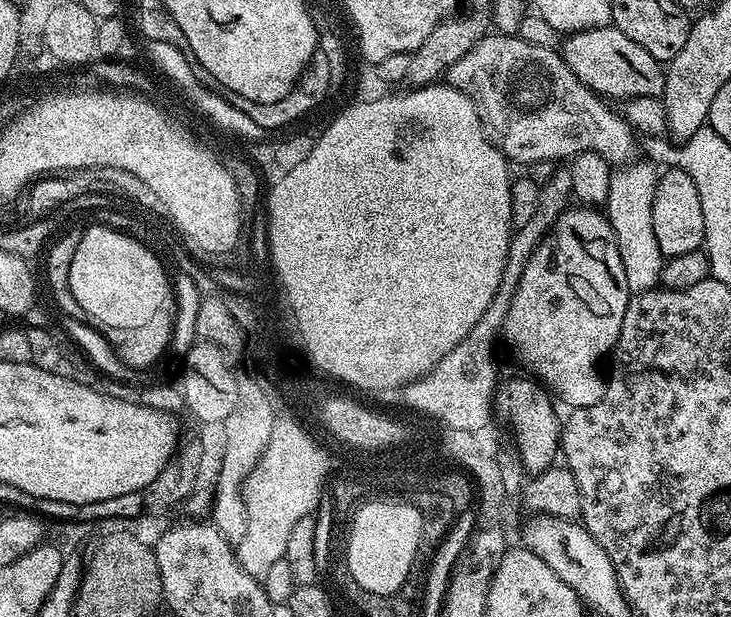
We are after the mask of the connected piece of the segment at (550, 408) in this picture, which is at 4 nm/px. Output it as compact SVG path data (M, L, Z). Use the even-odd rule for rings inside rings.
M535 379L512 380L495 393L495 411L502 412L512 427L512 436L516 439L515 451L518 453L523 471L528 474L545 472L553 467L560 452L560 429L562 416L556 413L553 397Z

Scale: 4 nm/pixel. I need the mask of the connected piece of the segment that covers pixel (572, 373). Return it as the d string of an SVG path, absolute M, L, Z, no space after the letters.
M592 206L575 207L557 218L552 233L529 254L504 316L504 336L502 332L503 343L505 340L509 350L533 372L529 373L553 397L561 396L569 409L594 406L602 398L606 380L602 372L600 376L599 360L616 347L630 299L622 254L618 254L618 242L607 215Z

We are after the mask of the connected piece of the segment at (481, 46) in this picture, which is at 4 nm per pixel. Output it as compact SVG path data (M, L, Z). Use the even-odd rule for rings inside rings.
M487 34L462 58L446 71L447 83L462 90L474 102L488 139L508 157L509 161L529 166L532 163L552 160L567 161L580 152L593 152L606 158L609 164L627 164L637 155L638 136L616 112L596 93L591 92L566 66L563 55L544 44L523 40L523 35L501 36Z

